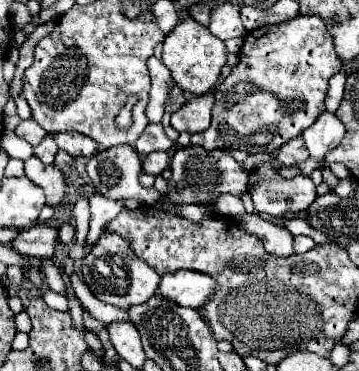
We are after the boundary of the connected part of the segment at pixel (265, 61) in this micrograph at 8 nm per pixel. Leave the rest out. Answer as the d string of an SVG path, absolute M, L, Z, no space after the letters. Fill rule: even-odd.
M296 16L294 20L262 26L244 38L244 46L240 52L238 64L232 68L230 76L214 88L214 108L212 108L212 124L204 132L196 132L192 136L192 144L200 144L206 150L246 150L252 154L266 152L274 154L280 146L300 136L308 126L316 122L316 118L326 110L324 98L328 90L328 80L342 70L342 62L336 56L332 36L326 32L322 18L318 16Z

